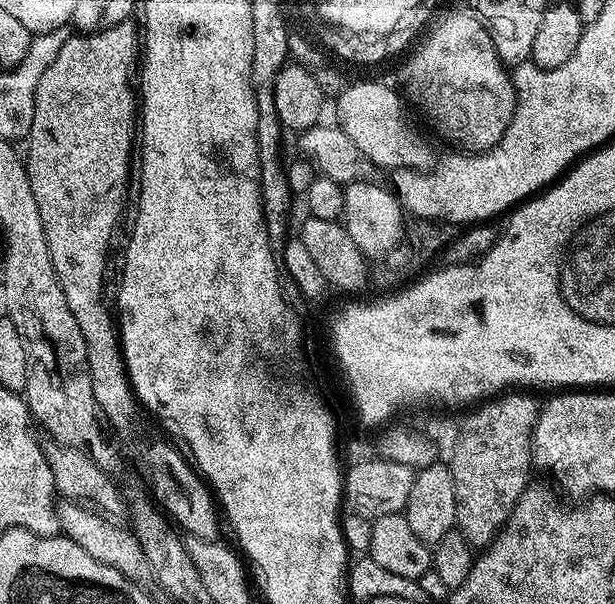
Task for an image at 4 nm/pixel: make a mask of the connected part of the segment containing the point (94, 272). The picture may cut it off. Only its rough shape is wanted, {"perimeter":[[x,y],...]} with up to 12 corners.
{"perimeter":[[134,20],[37,82],[25,164],[95,407],[137,402],[103,302],[131,140]]}

